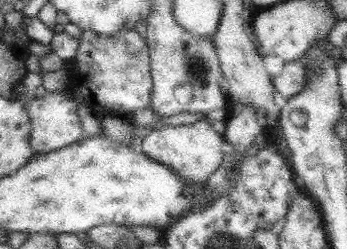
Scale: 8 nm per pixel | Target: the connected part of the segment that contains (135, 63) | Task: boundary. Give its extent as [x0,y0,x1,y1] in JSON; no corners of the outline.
[28,27,154,154]

